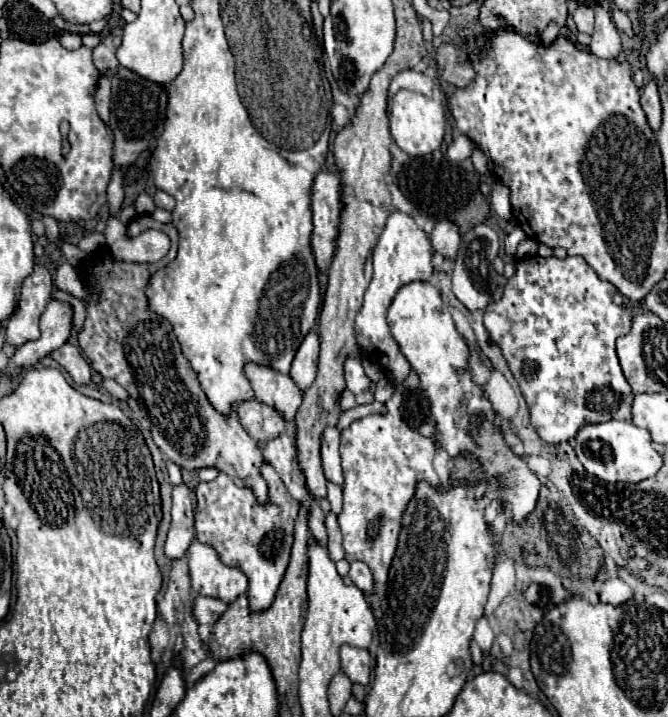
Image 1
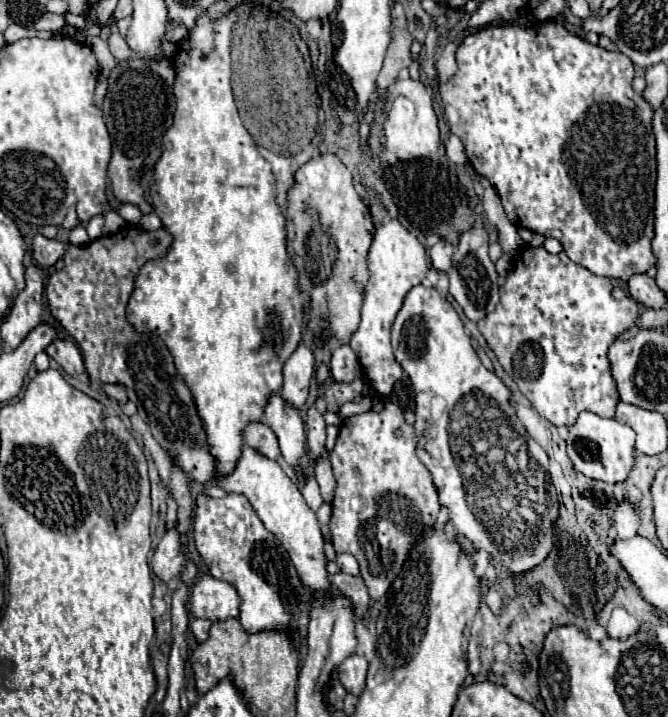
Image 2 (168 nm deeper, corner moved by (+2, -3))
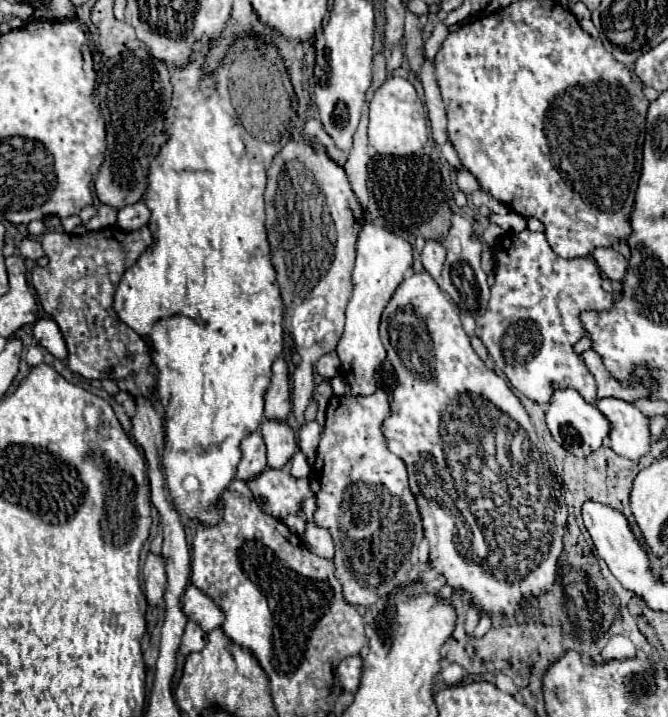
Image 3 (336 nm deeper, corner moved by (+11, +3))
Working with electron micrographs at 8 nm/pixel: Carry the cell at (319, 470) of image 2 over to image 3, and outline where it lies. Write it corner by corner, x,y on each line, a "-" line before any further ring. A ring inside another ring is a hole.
306,422
298,430
298,446
306,454
308,464
314,464
316,448
320,442
320,432
322,432
322,426
318,422

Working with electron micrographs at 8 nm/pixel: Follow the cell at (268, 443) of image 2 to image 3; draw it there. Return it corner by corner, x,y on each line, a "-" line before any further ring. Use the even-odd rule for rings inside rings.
252,432
242,440
242,460
236,470
236,478
242,482
254,480
266,470
266,446
260,432

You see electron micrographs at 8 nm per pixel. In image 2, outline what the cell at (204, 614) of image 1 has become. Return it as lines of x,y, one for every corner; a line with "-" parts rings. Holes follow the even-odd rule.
195,618
191,622
191,632
195,634
195,638
199,642
203,642
207,638
207,632
209,632
209,626
211,626
211,620
203,620
203,618

